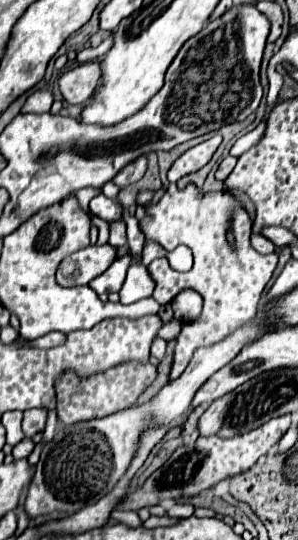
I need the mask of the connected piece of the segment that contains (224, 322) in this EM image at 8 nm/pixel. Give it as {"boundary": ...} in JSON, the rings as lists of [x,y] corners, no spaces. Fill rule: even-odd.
{"boundary":[[[169,184],[162,199],[158,203],[148,205],[146,217],[140,219],[138,223],[145,235],[146,243],[154,241],[166,251],[172,251],[179,245],[186,245],[194,253],[194,267],[188,273],[174,271],[168,265],[166,257],[152,261],[148,267],[148,273],[156,283],[152,297],[160,305],[172,303],[174,318],[177,320],[190,319],[182,323],[182,331],[176,337],[174,363],[170,369],[170,381],[174,381],[186,369],[194,349],[210,347],[222,341],[224,337],[228,337],[228,333],[234,333],[234,329],[238,329],[242,323],[250,321],[256,315],[260,295],[264,287],[268,285],[272,271],[276,269],[278,255],[276,253],[262,255],[251,246],[250,219],[246,211],[240,207],[240,203],[228,191],[202,195],[194,185],[188,185],[186,189],[179,189],[177,185]],[[230,215],[234,215],[234,221],[232,221],[234,223],[232,227],[234,248],[230,247],[226,239]]]}

